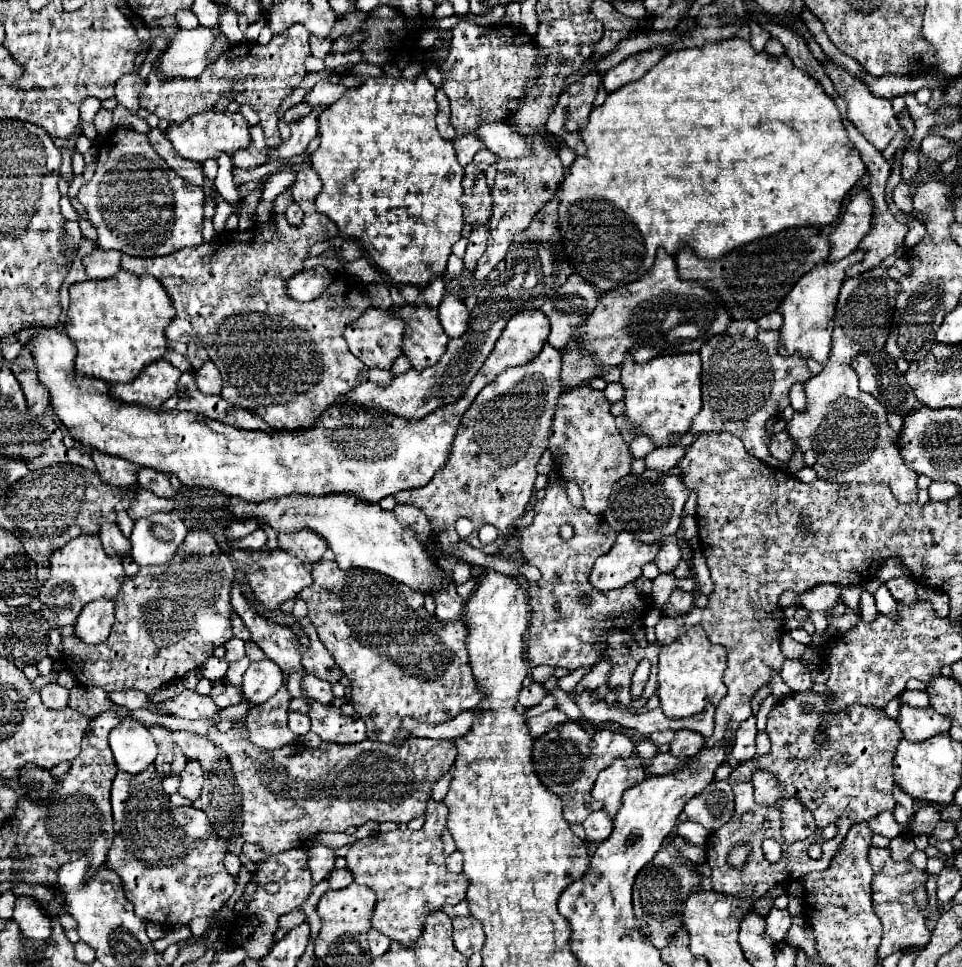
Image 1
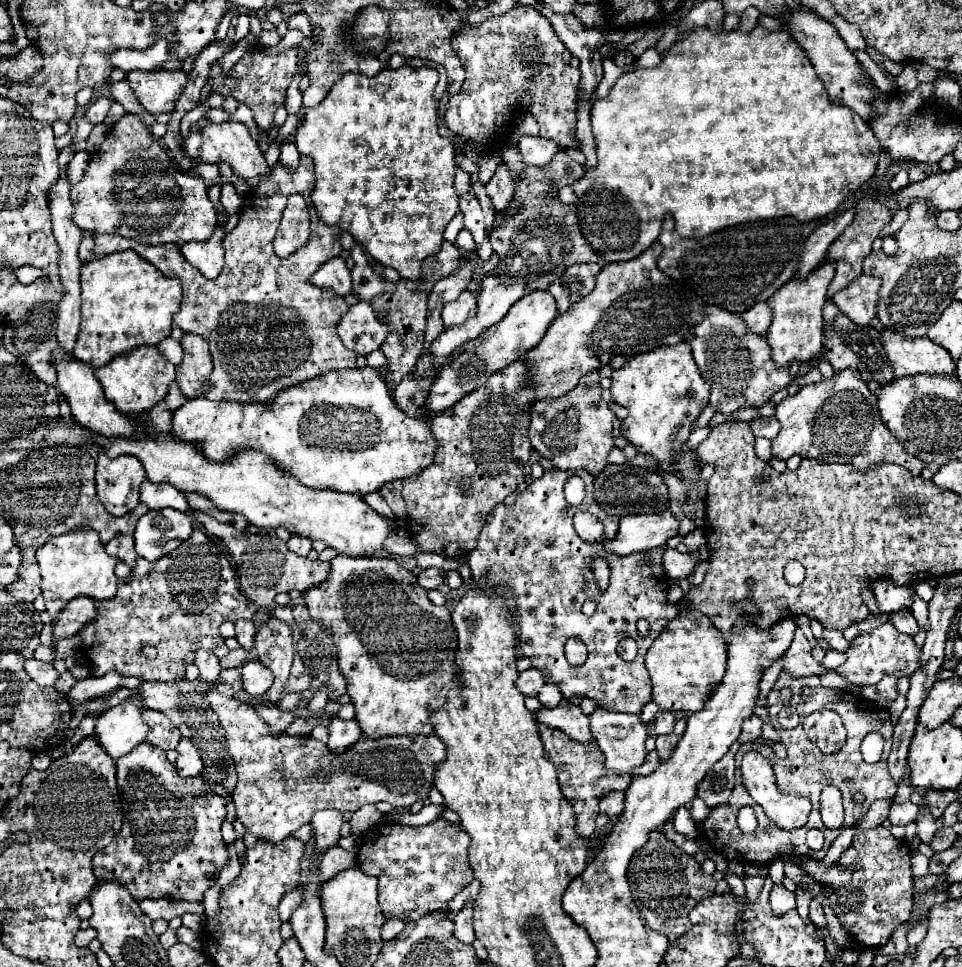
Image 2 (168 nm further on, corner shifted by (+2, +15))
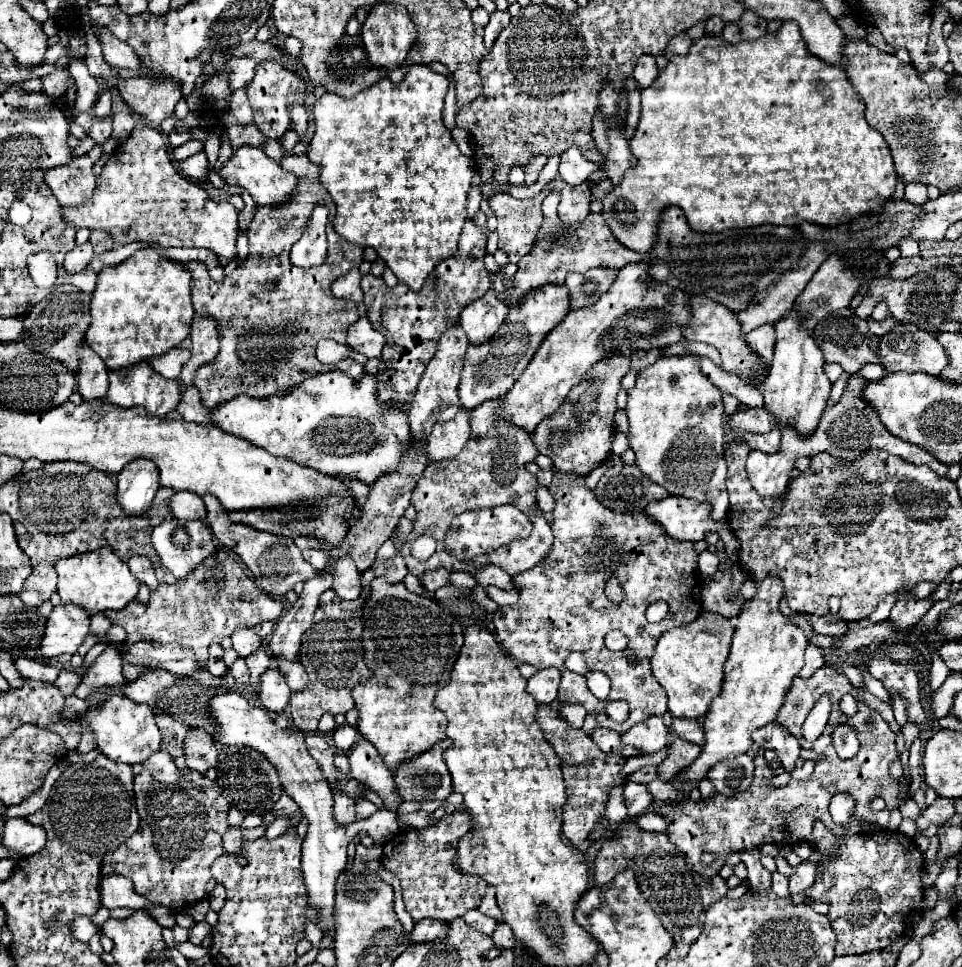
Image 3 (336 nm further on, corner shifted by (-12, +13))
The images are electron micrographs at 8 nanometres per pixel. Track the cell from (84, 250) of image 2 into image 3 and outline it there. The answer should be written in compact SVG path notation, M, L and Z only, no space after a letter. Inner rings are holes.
M86 242L82 246L76 246L74 250L70 250L66 254L66 258L64 258L64 270L68 274L78 274L78 272L82 272L88 266L88 262L92 258L94 258L94 252L92 252L90 242Z

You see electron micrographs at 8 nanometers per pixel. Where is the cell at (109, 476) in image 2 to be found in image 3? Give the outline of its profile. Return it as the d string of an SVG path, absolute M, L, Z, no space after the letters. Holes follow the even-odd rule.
M134 460L118 474L116 484L120 506L132 516L146 514L160 488L158 468L150 460Z

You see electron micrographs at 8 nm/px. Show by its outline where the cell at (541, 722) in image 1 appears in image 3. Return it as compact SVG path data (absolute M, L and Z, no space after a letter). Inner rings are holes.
M596 728L592 734L592 740L606 752L606 754L622 754L624 746L620 742L618 732L610 732L606 728Z

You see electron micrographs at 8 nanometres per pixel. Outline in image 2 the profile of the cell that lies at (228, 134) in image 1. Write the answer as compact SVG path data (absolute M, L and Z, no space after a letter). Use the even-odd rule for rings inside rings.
M206 122L204 128L200 130L190 130L190 134L184 138L182 142L184 152L190 158L196 158L200 162L228 162L234 170L234 174L242 176L244 180L258 176L258 174L268 174L268 164L264 160L264 154L258 148L258 142L250 136L250 130L246 128L246 124L242 122L222 122L222 124L214 124L214 122Z

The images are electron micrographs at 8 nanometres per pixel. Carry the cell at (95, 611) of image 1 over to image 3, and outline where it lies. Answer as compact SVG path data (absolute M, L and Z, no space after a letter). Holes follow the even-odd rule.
M58 604L46 620L40 652L54 658L62 652L74 654L90 630L90 616L74 604Z

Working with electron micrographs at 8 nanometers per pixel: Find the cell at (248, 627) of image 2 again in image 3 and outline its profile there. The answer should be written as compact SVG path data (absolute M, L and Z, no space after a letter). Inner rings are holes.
M260 648L258 652L254 652L254 656L248 656L246 658L246 666L250 670L250 686L258 692L258 686L260 686L260 676L272 668L272 662L270 662L270 656L266 652L266 648Z

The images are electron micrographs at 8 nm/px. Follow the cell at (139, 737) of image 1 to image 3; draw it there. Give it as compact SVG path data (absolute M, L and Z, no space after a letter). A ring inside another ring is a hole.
M110 696L106 702L98 706L90 706L80 718L80 732L84 734L86 728L94 734L94 748L100 750L114 762L124 764L138 764L144 762L150 754L160 750L160 730L154 722L154 714L146 704L136 704L126 696Z

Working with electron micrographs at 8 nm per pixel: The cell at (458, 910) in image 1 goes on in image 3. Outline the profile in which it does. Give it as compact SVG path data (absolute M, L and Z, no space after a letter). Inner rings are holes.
M488 885L486 892L482 897L480 903L480 910L486 914L486 916L492 916L494 920L502 922L502 913L496 904L496 889L492 885Z

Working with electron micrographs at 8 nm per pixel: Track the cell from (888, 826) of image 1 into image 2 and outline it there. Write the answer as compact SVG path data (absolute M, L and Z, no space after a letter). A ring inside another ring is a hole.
M892 802L890 804L890 810L888 810L890 824L908 824L916 820L916 816L918 816L918 806L912 802L904 802L904 804Z

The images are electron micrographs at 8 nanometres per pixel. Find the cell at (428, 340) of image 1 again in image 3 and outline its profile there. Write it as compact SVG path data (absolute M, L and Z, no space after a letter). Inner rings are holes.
M468 220L460 234L458 252L436 266L420 292L410 292L406 284L388 288L382 278L372 274L362 278L364 304L370 322L376 326L376 330L388 330L386 350L382 352L382 364L378 366L376 374L378 402L406 402L410 396L414 396L418 378L422 378L426 362L430 362L434 356L442 330L446 330L450 322L458 322L462 308L470 300L478 300L490 290L492 276L484 268L488 234L488 228L480 228Z

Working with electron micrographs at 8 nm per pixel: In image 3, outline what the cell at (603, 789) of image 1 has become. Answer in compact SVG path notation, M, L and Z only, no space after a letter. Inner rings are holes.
M652 716L636 726L632 726L626 734L622 734L622 742L636 746L644 754L654 754L668 746L670 734L662 722L662 716Z

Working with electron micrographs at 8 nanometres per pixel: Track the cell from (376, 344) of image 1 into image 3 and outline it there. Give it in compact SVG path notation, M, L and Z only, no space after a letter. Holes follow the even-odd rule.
M360 318L348 330L348 346L354 352L364 354L366 358L380 358L384 344L386 344L384 336L378 330L374 330L368 318Z

